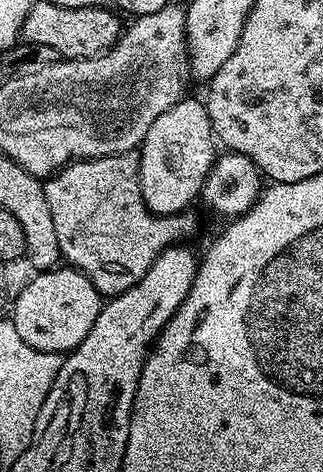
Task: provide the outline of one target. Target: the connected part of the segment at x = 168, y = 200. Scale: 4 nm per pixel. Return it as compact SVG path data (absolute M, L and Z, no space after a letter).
M185 98L170 106L150 125L146 130L144 143L138 149L140 158L140 189L146 206L158 216L177 216L179 212L191 209L192 203L204 191L204 183L210 173L212 166L218 159L218 141L208 113L208 105L203 99L191 100Z

